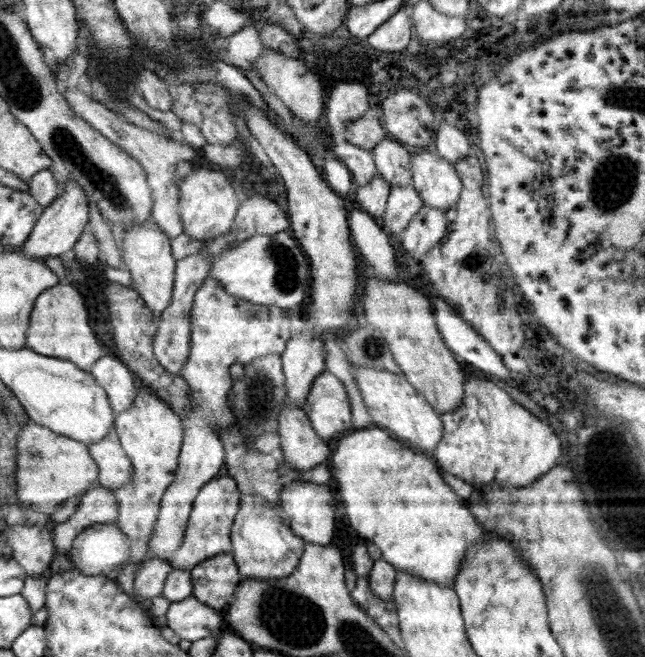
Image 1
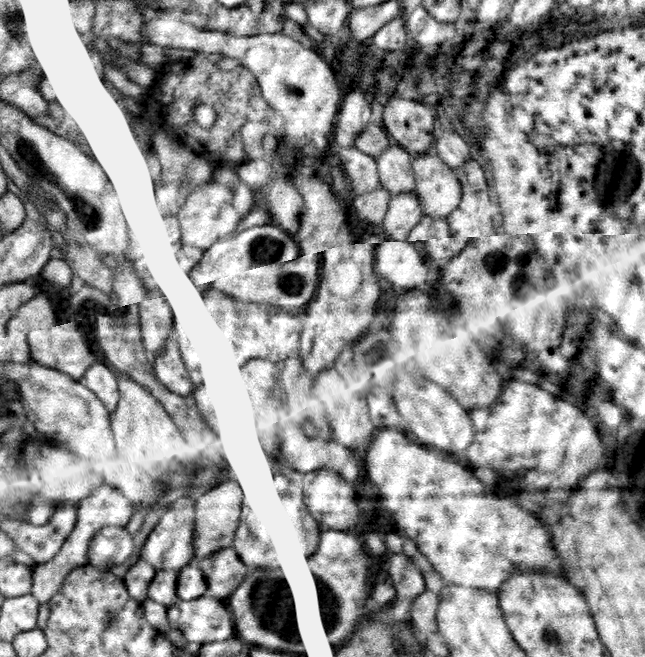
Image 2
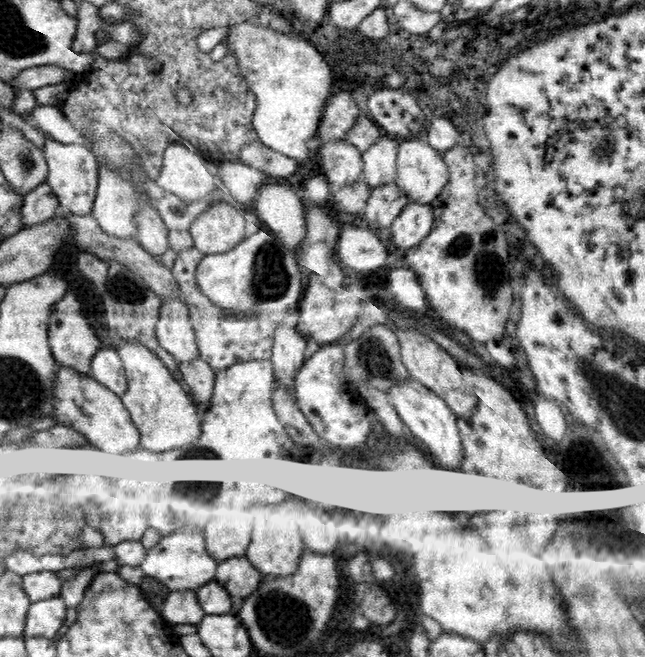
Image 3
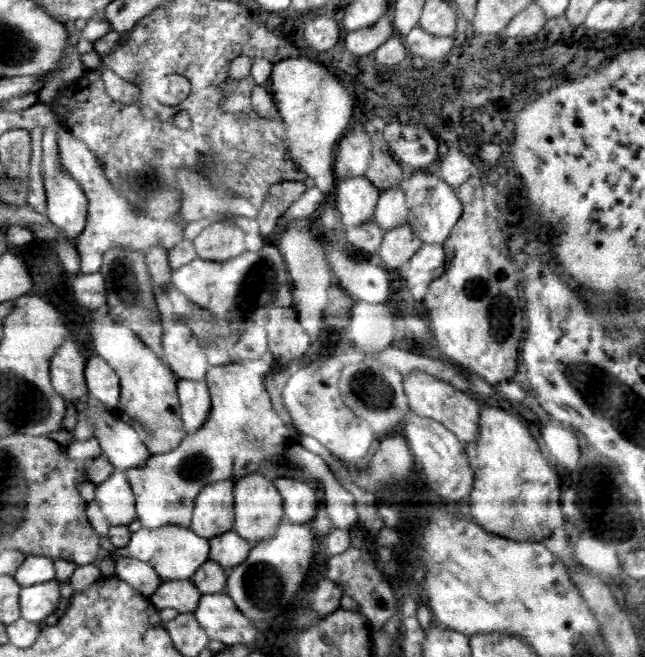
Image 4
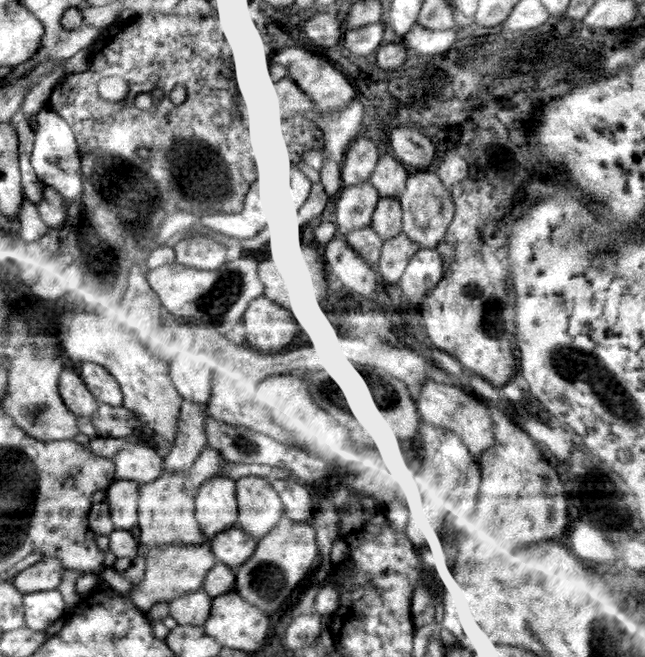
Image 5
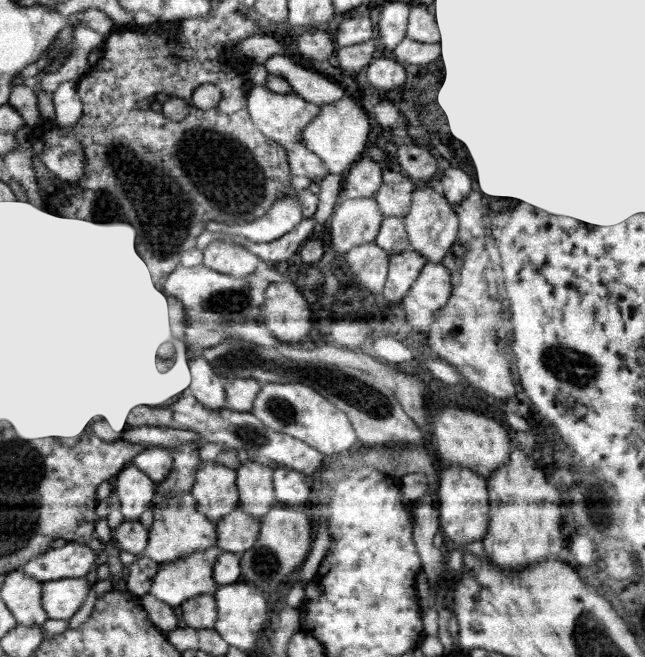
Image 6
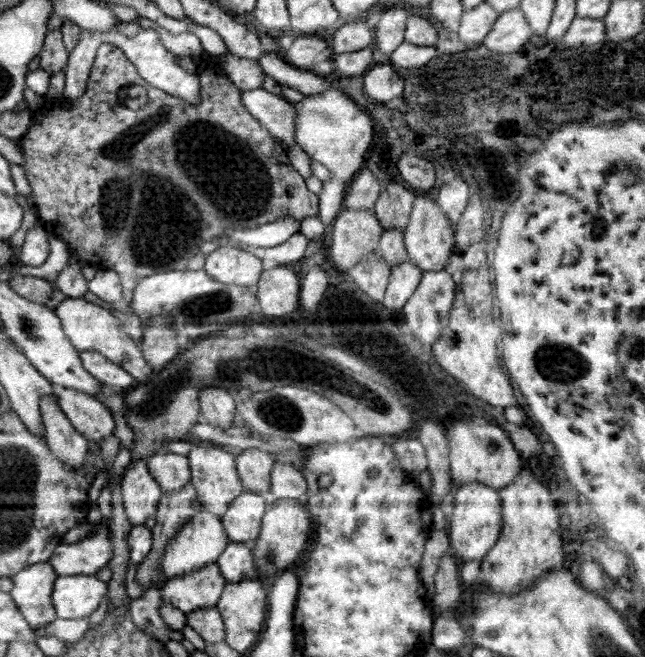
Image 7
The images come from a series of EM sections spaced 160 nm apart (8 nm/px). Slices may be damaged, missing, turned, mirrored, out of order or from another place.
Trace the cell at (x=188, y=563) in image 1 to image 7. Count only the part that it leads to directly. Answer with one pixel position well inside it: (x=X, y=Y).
(x=215, y=475)

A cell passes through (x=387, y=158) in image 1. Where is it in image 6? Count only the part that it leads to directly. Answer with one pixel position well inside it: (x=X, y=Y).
(x=392, y=238)

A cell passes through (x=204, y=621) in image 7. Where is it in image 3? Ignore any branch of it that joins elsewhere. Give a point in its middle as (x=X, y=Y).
(x=181, y=607)

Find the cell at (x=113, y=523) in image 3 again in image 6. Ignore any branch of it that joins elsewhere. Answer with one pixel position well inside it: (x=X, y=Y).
(x=136, y=490)

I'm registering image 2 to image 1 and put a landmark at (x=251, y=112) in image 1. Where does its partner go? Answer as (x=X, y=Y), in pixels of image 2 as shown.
(x=257, y=106)

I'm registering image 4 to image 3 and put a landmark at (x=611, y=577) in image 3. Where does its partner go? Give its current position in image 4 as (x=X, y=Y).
(x=595, y=562)

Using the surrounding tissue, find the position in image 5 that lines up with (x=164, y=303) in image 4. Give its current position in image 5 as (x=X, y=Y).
(x=143, y=305)

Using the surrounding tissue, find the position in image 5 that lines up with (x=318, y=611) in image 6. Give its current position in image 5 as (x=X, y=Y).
(x=323, y=616)

